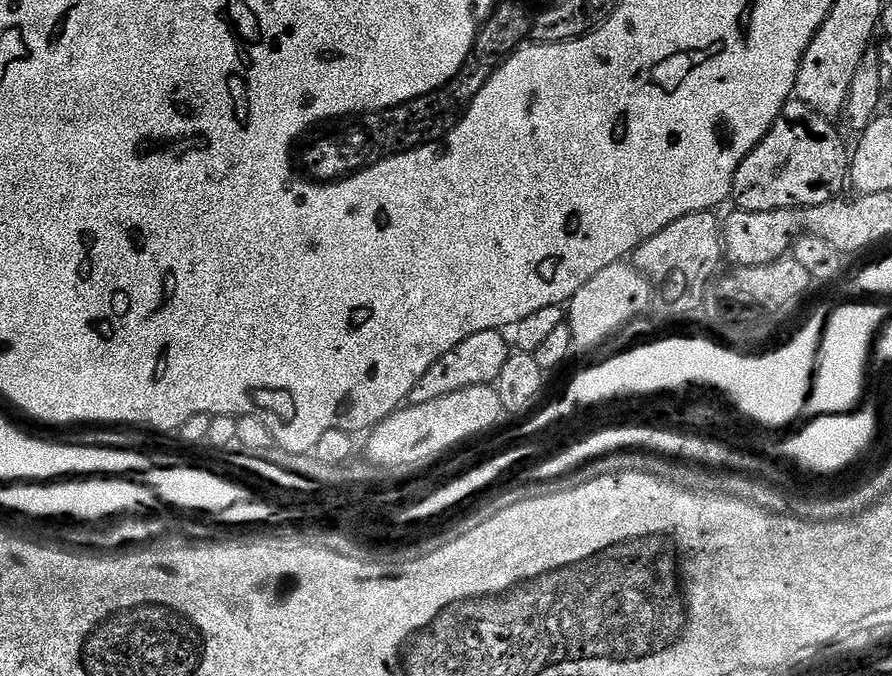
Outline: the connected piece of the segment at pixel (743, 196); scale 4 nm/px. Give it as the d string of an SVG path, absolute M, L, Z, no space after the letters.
M798 99L789 100L774 126L764 135L762 142L740 163L734 174L731 199L736 200L735 207L742 212L769 212L783 208L817 208L822 202L837 199L844 184L849 183L848 166L850 163L849 145L844 145L840 132L827 116L818 114L810 106Z

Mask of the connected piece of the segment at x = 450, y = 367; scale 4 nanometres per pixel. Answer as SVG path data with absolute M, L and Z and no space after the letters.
M482 330L482 334L470 334L466 342L458 342L454 350L442 354L442 358L422 374L418 386L412 391L411 403L434 402L434 398L446 398L446 394L458 394L458 390L470 386L495 385L510 355L510 340L504 336L507 335L500 330Z

